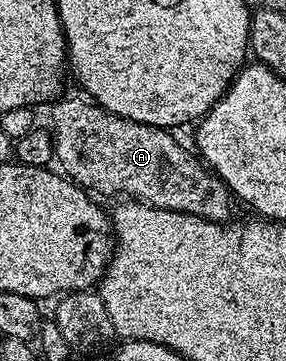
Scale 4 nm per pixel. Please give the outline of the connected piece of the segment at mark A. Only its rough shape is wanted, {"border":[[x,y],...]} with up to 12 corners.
{"border":[[86,96],[50,106],[76,185],[210,221],[231,190],[174,137]]}

